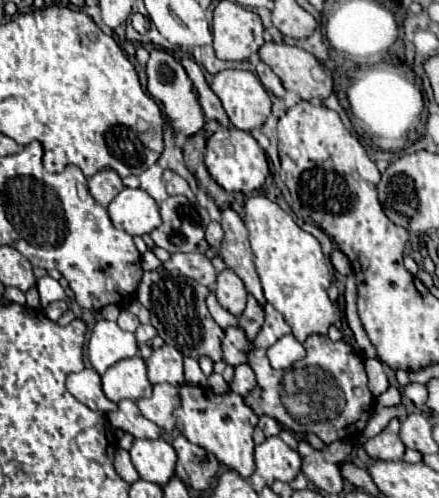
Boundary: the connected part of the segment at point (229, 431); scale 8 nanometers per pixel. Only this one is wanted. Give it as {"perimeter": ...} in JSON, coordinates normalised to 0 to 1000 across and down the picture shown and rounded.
{"perimeter":[[[412,773],[412,817],[399,825],[403,861],[444,894],[485,910],[517,942],[540,946],[549,958],[572,958],[581,946],[576,926],[576,861],[590,837],[576,829],[567,813],[558,813],[554,797],[517,785],[513,793],[485,793],[444,773]]]}

